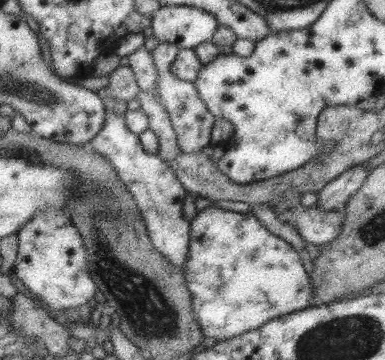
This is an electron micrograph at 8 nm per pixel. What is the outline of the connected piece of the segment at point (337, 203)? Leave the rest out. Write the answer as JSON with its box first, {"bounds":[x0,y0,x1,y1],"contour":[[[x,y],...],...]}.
{"bounds":[314,162,369,210],"contour":[[[365,162],[364,164],[348,168],[338,177],[322,186],[321,190],[317,192],[317,201],[314,205],[320,210],[340,210],[344,204],[347,204],[348,198],[358,188],[361,188],[368,172],[369,169]]]}

